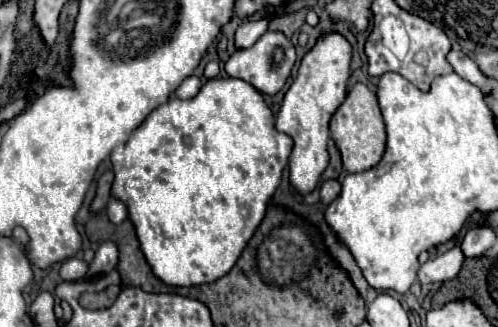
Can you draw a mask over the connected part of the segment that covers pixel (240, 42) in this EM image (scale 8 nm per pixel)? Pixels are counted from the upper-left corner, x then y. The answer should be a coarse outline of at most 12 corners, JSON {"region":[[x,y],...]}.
{"region":[[249,20],[237,28],[235,48],[251,48],[265,32],[267,20]]}

